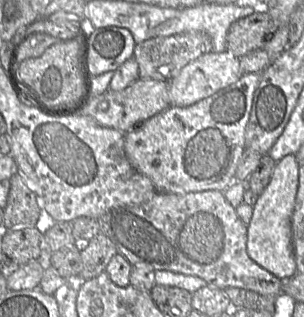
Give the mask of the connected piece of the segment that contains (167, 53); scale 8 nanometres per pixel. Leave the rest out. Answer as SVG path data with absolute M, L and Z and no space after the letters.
M203 31L183 32L171 36L159 36L136 44L134 58L139 65L139 77L170 81L181 69L199 56L213 51L213 40Z

